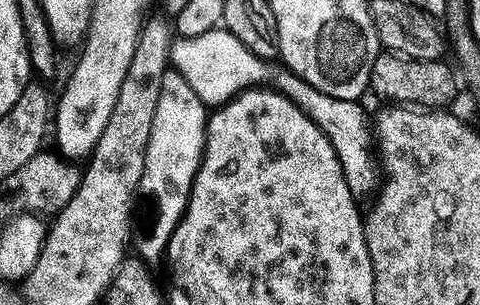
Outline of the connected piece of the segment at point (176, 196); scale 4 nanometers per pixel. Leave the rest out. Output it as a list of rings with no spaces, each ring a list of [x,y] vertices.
[[[168,70],[163,88],[161,89],[161,101],[157,101],[157,117],[153,117],[153,133],[149,141],[149,149],[145,157],[145,173],[142,186],[151,187],[151,193],[147,199],[149,208],[155,208],[157,213],[151,217],[151,243],[155,247],[167,247],[171,237],[179,227],[180,221],[187,214],[187,206],[191,200],[191,190],[195,184],[195,178],[199,176],[199,170],[203,164],[203,155],[207,152],[207,121],[209,108],[197,97],[191,85],[186,83],[185,77],[179,71]]]

